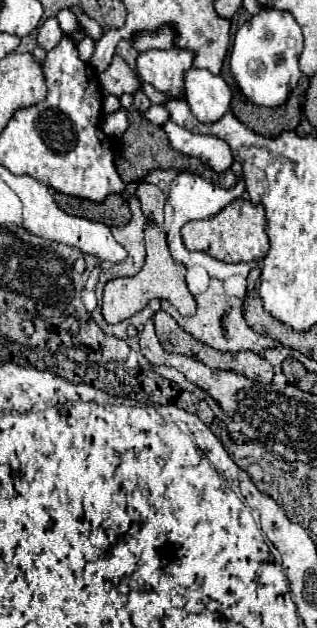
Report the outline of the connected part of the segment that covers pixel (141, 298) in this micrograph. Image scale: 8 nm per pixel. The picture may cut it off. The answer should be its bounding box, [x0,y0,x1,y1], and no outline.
[102,184,196,324]

